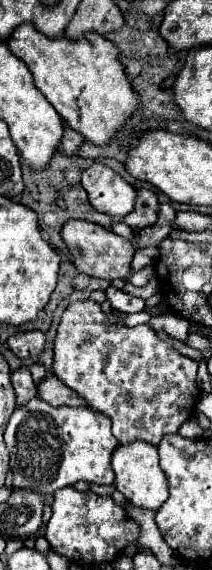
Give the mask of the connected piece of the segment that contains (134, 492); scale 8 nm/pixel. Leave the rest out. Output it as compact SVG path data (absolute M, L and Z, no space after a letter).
M132 441L128 445L116 447L112 453L112 469L116 473L116 489L134 505L146 507L156 511L168 499L168 483L166 475L160 471L158 465L158 449L144 441Z

